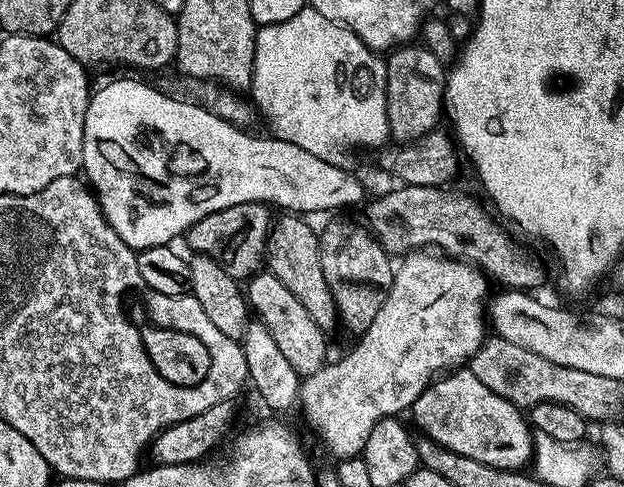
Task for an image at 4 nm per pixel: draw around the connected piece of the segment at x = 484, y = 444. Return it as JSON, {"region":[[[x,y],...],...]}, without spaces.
{"region":[[[468,368],[447,372],[431,382],[412,407],[421,433],[452,452],[472,456],[501,470],[521,471],[534,456],[534,434],[527,415],[508,400],[484,388]]]}

